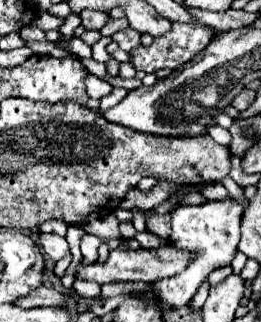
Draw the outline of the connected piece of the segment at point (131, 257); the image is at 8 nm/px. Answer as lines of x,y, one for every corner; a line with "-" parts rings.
164,245
158,249
114,249
110,251
106,261
94,261
90,265
78,265
74,271
76,279
92,279
100,285
104,283
114,283
114,281
156,281
156,279
164,279
164,277
172,277
178,275
180,271
186,269
186,263
190,261
190,255
186,251
178,251
172,245

